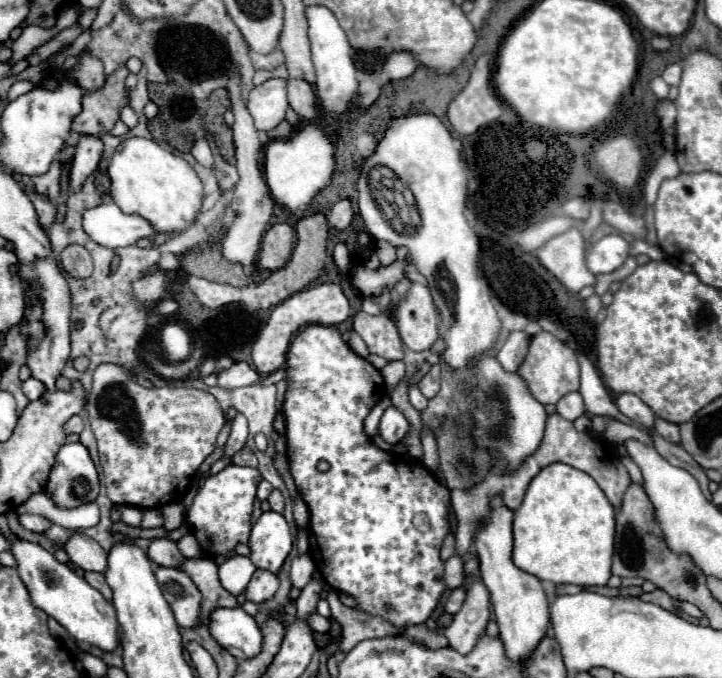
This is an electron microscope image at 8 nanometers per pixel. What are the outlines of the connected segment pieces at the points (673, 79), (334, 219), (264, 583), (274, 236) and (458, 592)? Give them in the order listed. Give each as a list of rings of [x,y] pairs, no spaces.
[[[669,64],[665,70],[663,70],[663,80],[671,86],[679,86],[681,82],[681,66],[679,64]]]
[[[349,200],[335,202],[327,214],[327,222],[335,230],[345,230],[351,224],[351,218],[353,218],[353,206]]]
[[[255,570],[251,582],[247,584],[245,596],[247,596],[247,600],[261,604],[261,602],[273,598],[277,588],[279,588],[279,580],[275,574],[271,574],[269,570]]]
[[[273,224],[259,248],[257,256],[257,268],[261,270],[279,270],[287,264],[291,252],[295,246],[295,230],[289,224]]]
[[[455,588],[455,590],[451,590],[451,594],[449,594],[447,602],[445,602],[445,612],[455,614],[455,612],[461,608],[463,600],[465,600],[465,590],[463,590],[463,588]]]

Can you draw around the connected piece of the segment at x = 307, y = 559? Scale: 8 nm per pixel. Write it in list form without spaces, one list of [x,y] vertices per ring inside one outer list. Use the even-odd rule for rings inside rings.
[[[301,554],[301,556],[295,556],[293,562],[291,562],[291,582],[295,588],[303,588],[311,576],[315,572],[315,562],[309,554]],[[307,574],[307,578],[305,578]]]

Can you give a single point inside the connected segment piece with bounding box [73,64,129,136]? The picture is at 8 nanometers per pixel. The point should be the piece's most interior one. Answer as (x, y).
(101, 109)

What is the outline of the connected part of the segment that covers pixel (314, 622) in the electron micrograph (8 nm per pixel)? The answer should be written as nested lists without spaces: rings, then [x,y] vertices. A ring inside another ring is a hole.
[[[319,614],[309,616],[309,624],[315,632],[329,632],[329,628],[331,628],[331,620],[325,616],[319,616]]]

